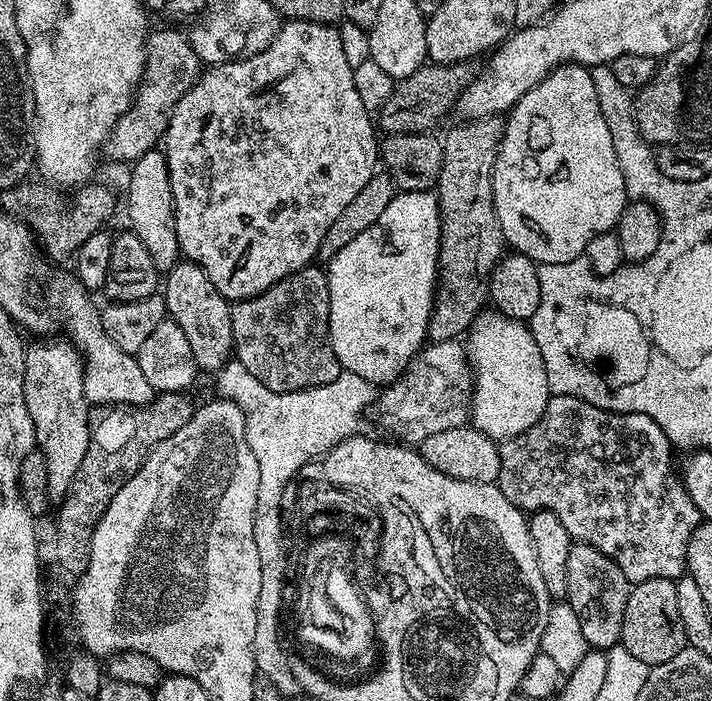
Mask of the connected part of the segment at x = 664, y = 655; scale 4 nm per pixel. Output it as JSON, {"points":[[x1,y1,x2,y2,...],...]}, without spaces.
{"points":[[650,578,633,587,626,602,626,618,622,618,620,644,634,658,650,666,670,662,687,645,688,639,682,630,682,618,678,618,678,590,676,581,670,578]]}

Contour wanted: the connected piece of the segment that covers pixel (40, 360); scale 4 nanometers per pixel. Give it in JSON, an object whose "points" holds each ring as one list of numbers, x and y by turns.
{"points":[[48,338,45,344,36,344,24,354,24,393,26,394,26,410,30,410,30,418,34,422,36,448,46,458,46,486,48,499,59,502,70,490,70,482,74,482,74,474,78,474,78,466,82,466,82,458,86,458,86,450,90,446,92,424,88,420,90,405,84,393,84,357,73,344,64,338]]}

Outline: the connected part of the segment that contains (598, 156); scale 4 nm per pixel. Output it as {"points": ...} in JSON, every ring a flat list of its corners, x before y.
{"points":[[562,64,546,78,542,78,542,82,538,82,538,86,529,90,512,108,511,112,507,113,504,122,504,136,500,139,500,149,492,167,492,201,504,239,515,251,529,256,531,260,536,261,537,265,561,264,581,259,590,238,603,232,613,231,622,218,625,206,630,202,628,184,624,181,624,172,620,169,620,156,616,153,618,140,613,136,608,125,606,111,604,112,603,106,600,105,600,96,596,93,596,80,588,72,591,71,583,64]]}

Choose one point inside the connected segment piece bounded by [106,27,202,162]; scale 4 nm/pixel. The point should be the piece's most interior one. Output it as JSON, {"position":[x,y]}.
{"position":[170,66]}

